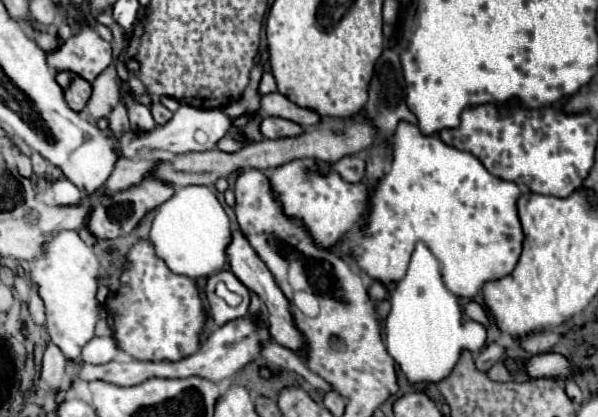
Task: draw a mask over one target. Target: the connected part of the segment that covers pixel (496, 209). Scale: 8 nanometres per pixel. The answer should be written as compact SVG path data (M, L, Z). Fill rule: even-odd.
M410 123L398 125L392 145L392 169L388 175L384 175L384 179L372 195L368 195L368 187L364 183L346 185L336 173L328 173L326 177L316 175L308 171L304 161L292 161L276 167L270 177L272 189L276 191L276 199L282 203L286 215L304 219L306 227L310 229L314 241L320 247L332 249L340 241L348 239L350 257L354 257L370 277L382 281L384 285L400 281L404 277L408 259L412 255L410 249L414 249L418 241L426 243L432 255L438 259L438 263L442 265L444 283L456 297L472 299L486 281L510 275L518 263L524 241L516 207L516 201L520 197L518 185L494 177L472 153L446 145L444 141L440 141L438 135L422 135L418 127ZM366 207L370 207L370 221L368 225L362 225L362 213Z

